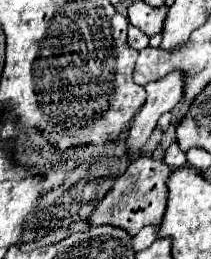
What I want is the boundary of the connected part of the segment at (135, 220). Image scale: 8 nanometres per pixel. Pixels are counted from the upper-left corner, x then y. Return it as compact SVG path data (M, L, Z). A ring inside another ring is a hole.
M138 157L122 177L114 183L114 187L106 193L100 205L94 207L88 221L90 225L116 225L126 229L130 235L136 235L142 227L160 223L164 217L164 209L168 203L168 177L172 175L172 167L154 157Z

